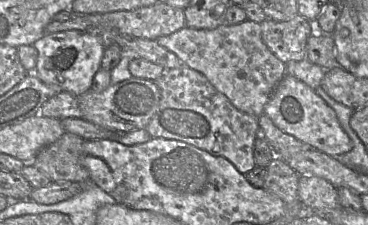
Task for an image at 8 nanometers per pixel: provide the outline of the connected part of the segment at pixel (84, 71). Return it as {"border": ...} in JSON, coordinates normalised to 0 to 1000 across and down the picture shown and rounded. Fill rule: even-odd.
{"border":[[[185,133],[125,151],[90,204],[103,227],[103,258],[90,329],[128,373],[155,378],[168,404],[217,427],[242,404],[253,347],[274,302],[285,227],[283,169],[264,142]]]}

